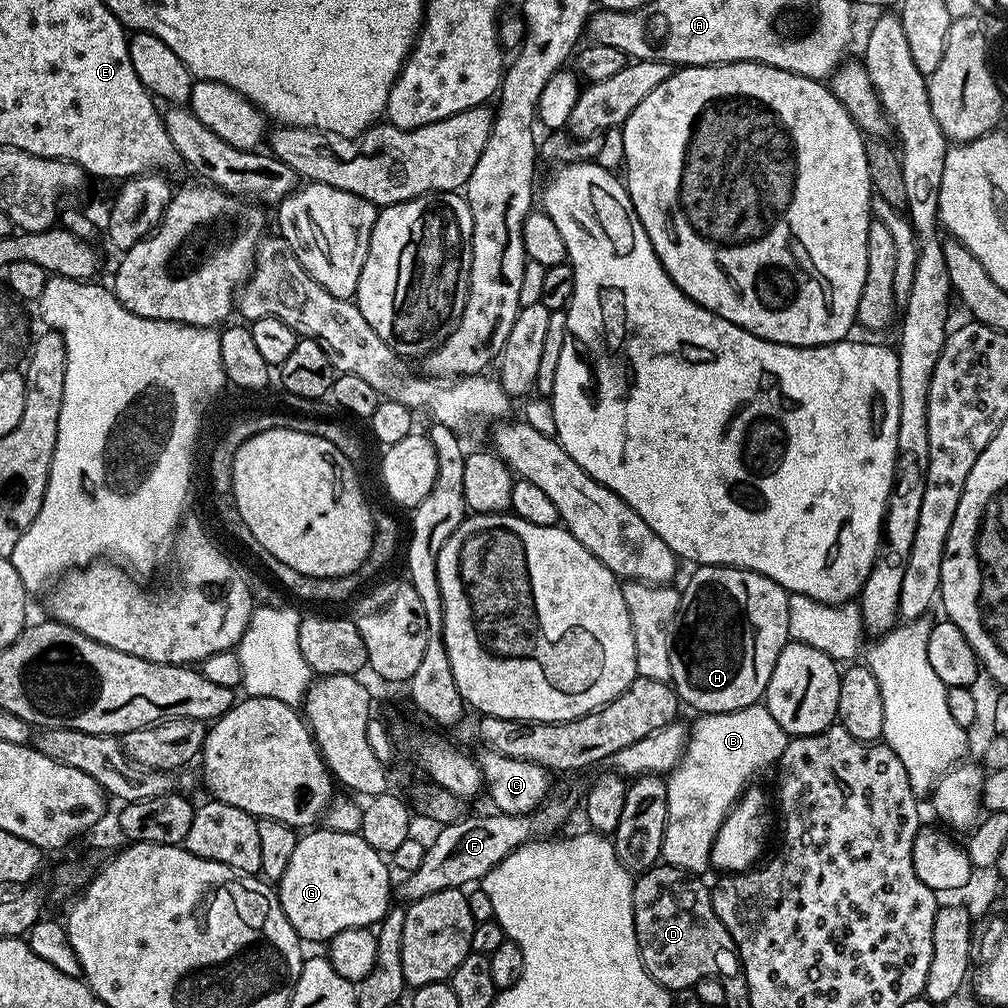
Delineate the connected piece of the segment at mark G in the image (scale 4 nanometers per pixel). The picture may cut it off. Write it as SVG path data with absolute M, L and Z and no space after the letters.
M320 827L305 831L297 839L290 866L286 866L286 874L278 881L282 910L304 942L327 942L342 934L342 930L372 928L379 925L394 904L393 873L382 853L357 833Z

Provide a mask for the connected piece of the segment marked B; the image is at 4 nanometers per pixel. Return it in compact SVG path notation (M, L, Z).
M763 703L751 704L733 712L709 712L695 718L697 720L690 724L688 744L684 747L682 758L666 776L666 834L662 838L660 855L663 863L684 872L704 874L704 871L709 871L712 863L714 838L722 822L728 817L736 801L755 781L752 779L756 772L770 767L771 764L773 767L779 762L790 737L782 730L782 726L778 726L778 722L774 722L774 714L770 714L770 710Z

